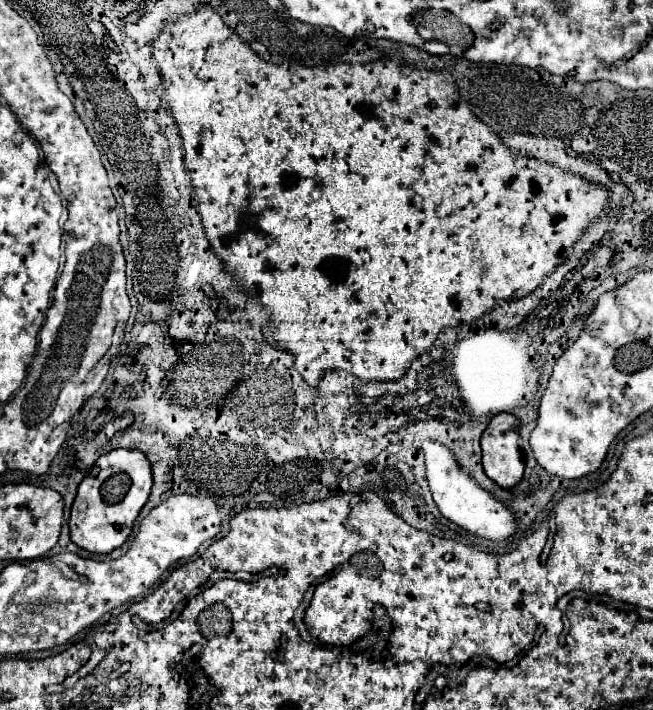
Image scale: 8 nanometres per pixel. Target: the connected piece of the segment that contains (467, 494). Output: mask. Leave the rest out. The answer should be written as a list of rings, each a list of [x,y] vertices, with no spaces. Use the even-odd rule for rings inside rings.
[[[423,442],[423,452],[427,466],[427,482],[433,500],[445,518],[463,526],[471,534],[479,534],[489,540],[505,540],[515,532],[513,512],[505,510],[505,506],[499,500],[495,500],[489,492],[479,488],[475,480],[467,472],[463,472],[463,468],[457,464],[457,458],[451,450],[441,446],[439,442]]]

